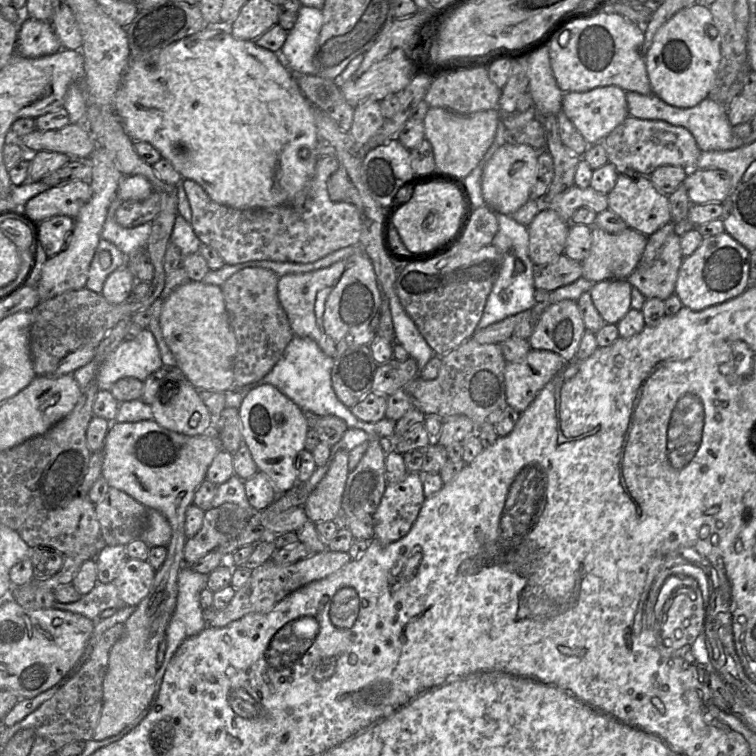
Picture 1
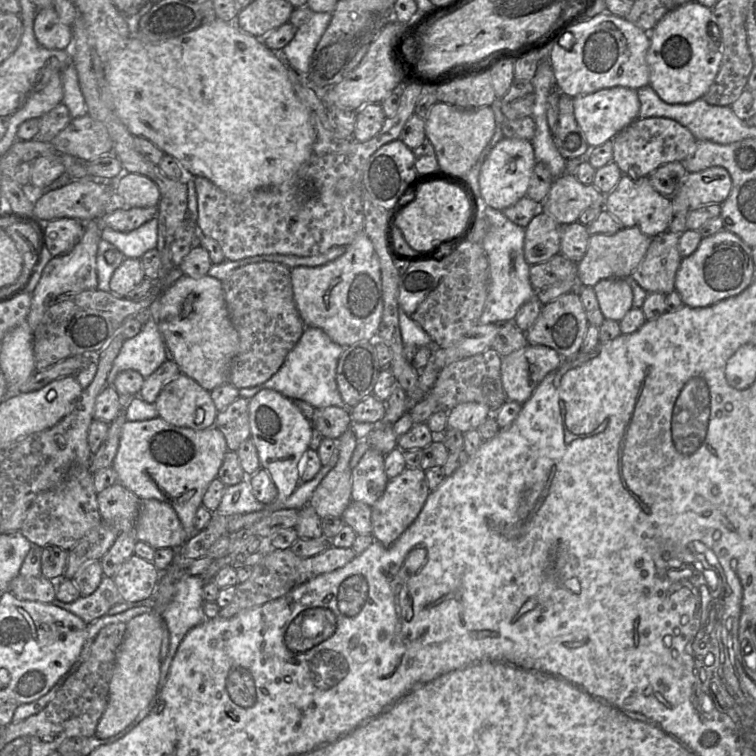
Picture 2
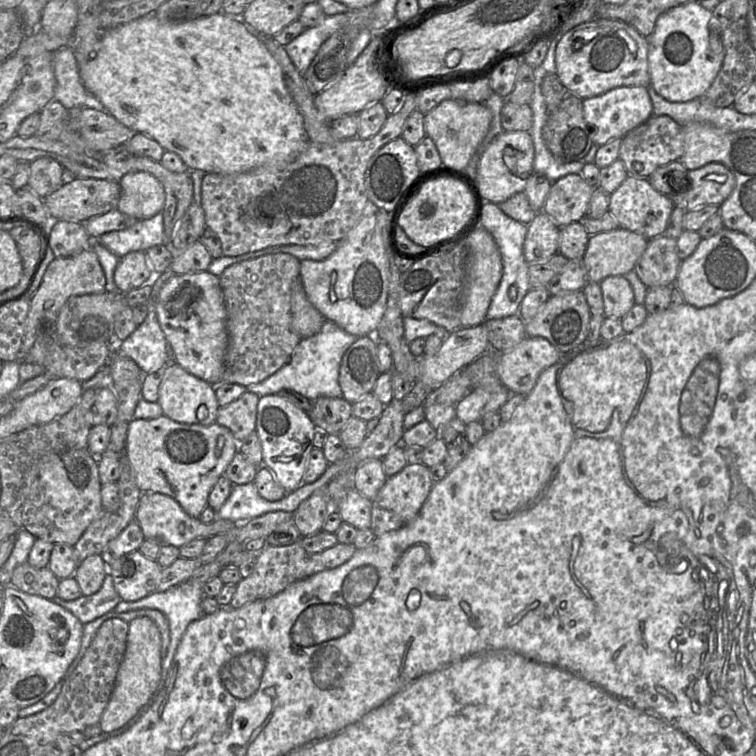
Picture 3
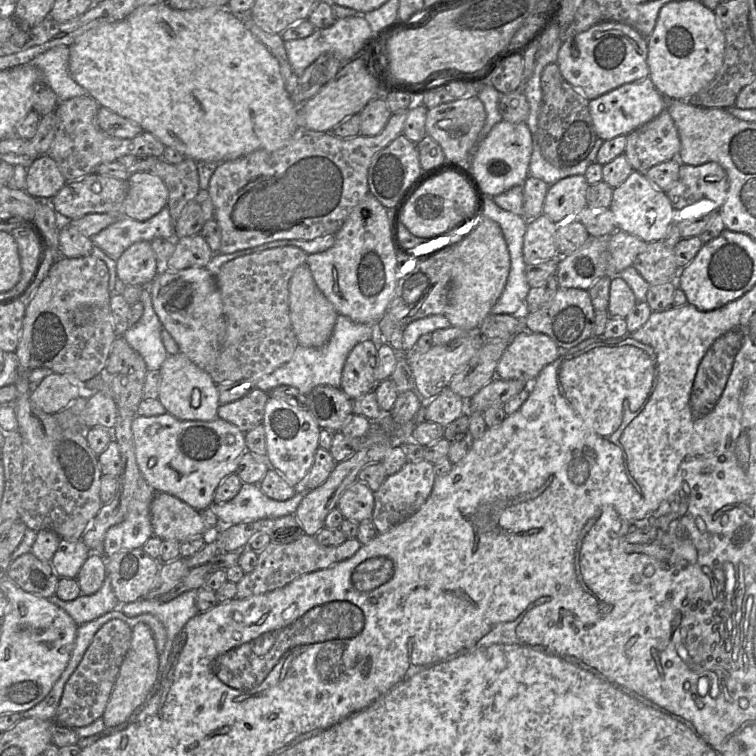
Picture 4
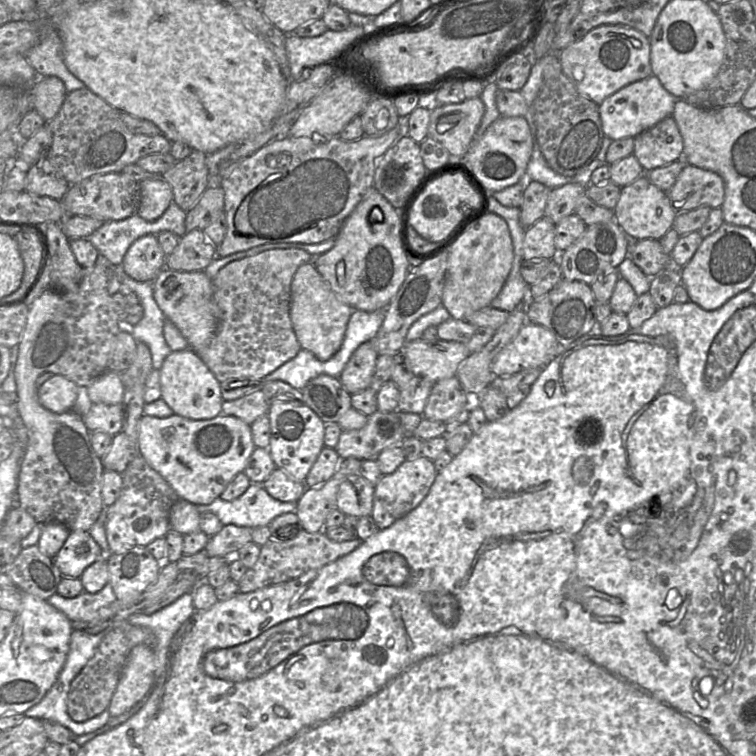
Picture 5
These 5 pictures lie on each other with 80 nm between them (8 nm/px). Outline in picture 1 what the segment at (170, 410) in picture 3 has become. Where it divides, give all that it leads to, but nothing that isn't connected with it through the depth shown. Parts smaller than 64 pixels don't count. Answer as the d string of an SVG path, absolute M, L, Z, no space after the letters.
M188 380L176 383L178 384L178 392L167 403L162 403L157 393L154 403L150 405L153 420L163 428L187 436L198 436L210 432L214 426L214 419L196 388Z

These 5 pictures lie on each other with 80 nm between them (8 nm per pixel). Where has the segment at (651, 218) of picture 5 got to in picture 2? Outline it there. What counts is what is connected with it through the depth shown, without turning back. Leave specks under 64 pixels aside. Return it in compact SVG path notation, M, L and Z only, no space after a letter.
M622 174L615 188L606 195L603 209L607 210L622 227L636 227L643 234L655 237L668 230L671 214L671 197L656 191L648 177Z

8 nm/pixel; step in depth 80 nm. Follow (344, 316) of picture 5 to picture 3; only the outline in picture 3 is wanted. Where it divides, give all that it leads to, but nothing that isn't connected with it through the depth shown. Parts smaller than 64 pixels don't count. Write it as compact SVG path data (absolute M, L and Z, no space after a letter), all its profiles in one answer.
M297 278L291 290L292 327L301 338L317 334L326 319L307 299L300 278Z

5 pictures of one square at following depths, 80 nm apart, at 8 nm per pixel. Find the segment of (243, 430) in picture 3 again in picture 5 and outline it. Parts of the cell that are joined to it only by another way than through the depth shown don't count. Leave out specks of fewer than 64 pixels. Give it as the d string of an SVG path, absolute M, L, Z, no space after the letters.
M256 391L233 401L223 401L221 415L239 418L251 425L268 413L269 406L264 393Z

